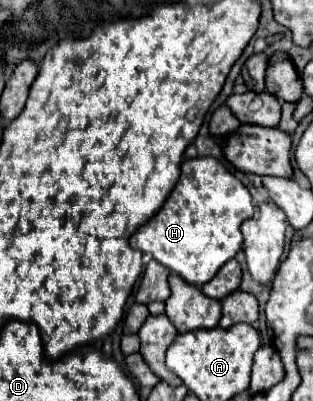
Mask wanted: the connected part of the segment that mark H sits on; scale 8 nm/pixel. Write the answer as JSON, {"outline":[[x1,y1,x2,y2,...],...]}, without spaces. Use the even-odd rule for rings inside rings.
{"outline":[[212,157,184,159,180,169,182,169,180,179,172,193,168,195,168,199,164,201,162,209,130,237,130,245,142,253,150,253,158,263,168,267,172,273,178,273,190,285,200,287,206,281,210,281,216,275,216,271,240,251,242,247,240,225,254,215,254,205,248,189,222,163,218,163]]}

